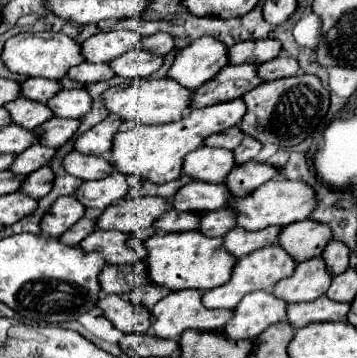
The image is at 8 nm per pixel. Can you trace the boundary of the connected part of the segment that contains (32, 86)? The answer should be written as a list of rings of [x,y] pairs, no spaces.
[[[28,78],[20,84],[20,96],[34,102],[48,102],[56,92],[60,92],[60,84],[56,80]]]

